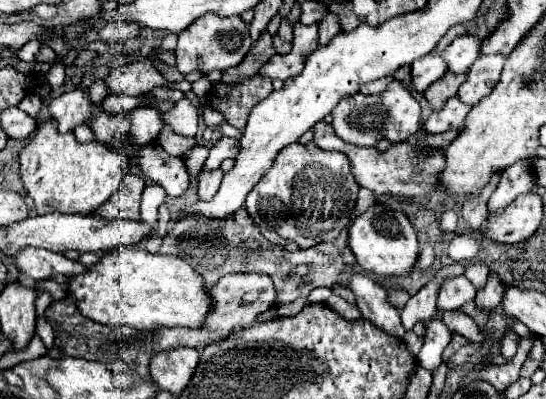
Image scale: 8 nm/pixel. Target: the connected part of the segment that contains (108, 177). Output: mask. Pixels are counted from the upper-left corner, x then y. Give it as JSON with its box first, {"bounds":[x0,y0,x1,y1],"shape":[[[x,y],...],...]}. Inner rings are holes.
{"bounds":[21,120,129,214],"shape":[[[53,120],[43,122],[31,142],[21,150],[21,178],[29,198],[35,202],[37,214],[93,214],[105,204],[129,172],[129,160],[99,142],[79,144],[71,132],[59,134]]]}

